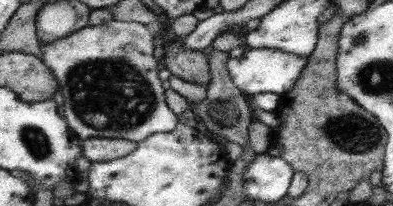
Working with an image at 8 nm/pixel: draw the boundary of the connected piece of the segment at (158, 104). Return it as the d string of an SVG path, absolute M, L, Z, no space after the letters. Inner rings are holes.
M113 19L102 25L88 24L67 37L41 43L41 59L54 73L64 98L61 114L77 139L82 142L87 138L123 138L139 142L151 134L175 130L178 119L167 106L165 89L159 79L162 63L153 55L156 42L156 37L147 29L146 24ZM99 112L111 118L97 118Z

